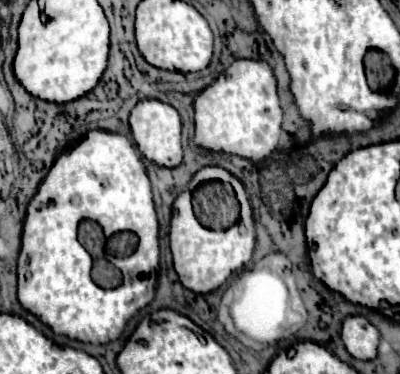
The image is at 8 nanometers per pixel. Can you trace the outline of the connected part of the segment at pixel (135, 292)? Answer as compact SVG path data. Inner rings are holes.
M90 131L70 153L62 153L54 161L48 177L64 177L64 181L44 179L38 187L38 193L28 205L17 262L18 299L26 311L34 313L44 325L48 325L58 335L96 345L116 341L122 335L126 323L152 301L158 277L156 272L160 259L159 222L156 219L156 209L144 163L128 137L110 131ZM84 219L98 221L105 235L132 231L140 237L134 255L113 256L113 265L122 273L122 285L116 289L100 289L90 277L92 257L78 241L78 225Z

